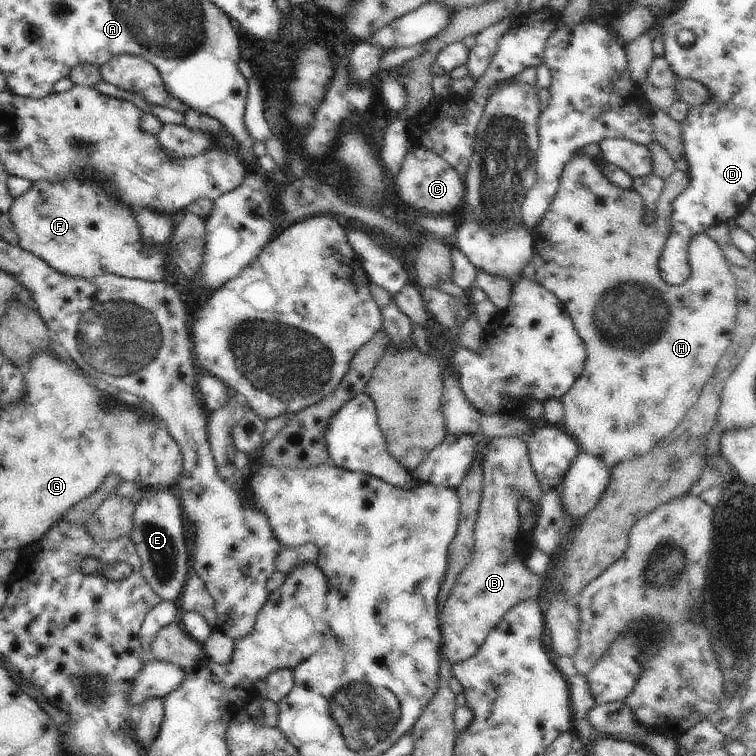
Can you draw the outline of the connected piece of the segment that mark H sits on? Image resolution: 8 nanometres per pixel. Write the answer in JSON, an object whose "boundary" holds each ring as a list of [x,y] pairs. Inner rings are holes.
{"boundary":[[[576,152],[564,165],[557,193],[544,215],[544,220],[532,232],[533,239],[535,240],[532,258],[535,268],[534,280],[564,303],[566,310],[572,317],[578,336],[582,338],[587,348],[584,370],[560,400],[565,410],[565,425],[563,428],[576,440],[580,450],[603,458],[610,470],[622,461],[629,461],[634,457],[645,455],[680,424],[684,415],[694,406],[707,380],[715,374],[719,360],[726,352],[728,346],[730,346],[732,340],[737,317],[737,286],[731,271],[732,264],[726,260],[724,253],[714,240],[706,233],[700,233],[692,237],[688,251],[691,273],[684,284],[669,285],[660,276],[659,258],[672,232],[671,216],[673,213],[673,202],[688,188],[688,185],[689,173],[680,172],[676,168],[672,172],[672,178],[670,178],[670,192],[664,192],[656,201],[655,212],[652,216],[654,224],[646,224],[645,220],[648,216],[640,194],[633,189],[623,189],[612,184],[602,174],[601,167],[597,165],[595,159]]]}

